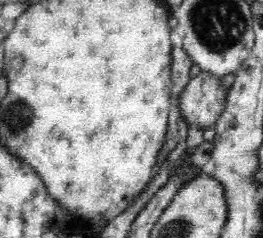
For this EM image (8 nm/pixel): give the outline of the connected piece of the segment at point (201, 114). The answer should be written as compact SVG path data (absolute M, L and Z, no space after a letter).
M209 72L195 76L181 94L181 114L189 126L199 124L205 130L211 128L217 124L227 106L229 88L221 86L221 78Z

